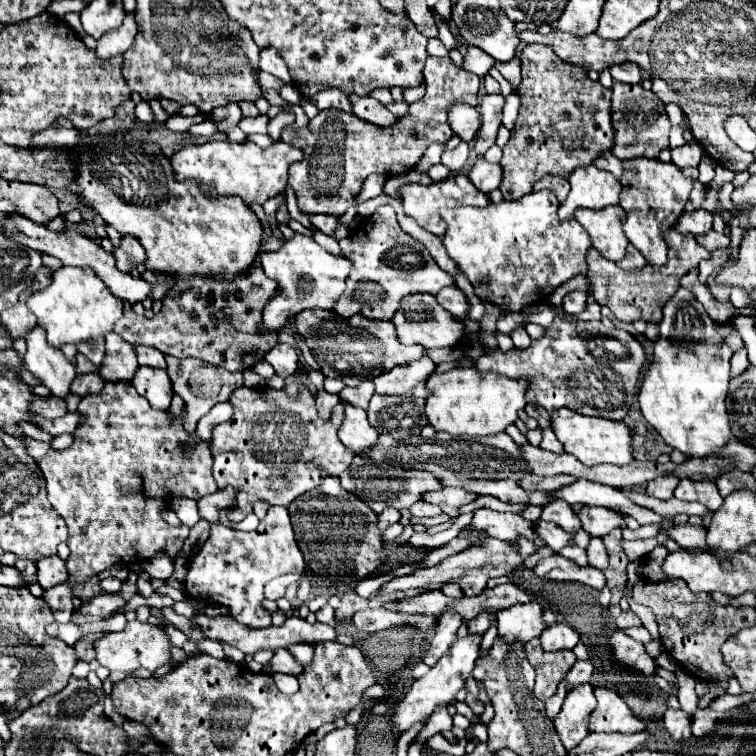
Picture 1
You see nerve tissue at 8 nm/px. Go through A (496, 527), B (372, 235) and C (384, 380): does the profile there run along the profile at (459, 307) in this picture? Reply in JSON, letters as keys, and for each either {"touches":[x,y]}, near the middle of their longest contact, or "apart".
{"A":"apart","B":{"touches":[443,288]},"C":"apart"}

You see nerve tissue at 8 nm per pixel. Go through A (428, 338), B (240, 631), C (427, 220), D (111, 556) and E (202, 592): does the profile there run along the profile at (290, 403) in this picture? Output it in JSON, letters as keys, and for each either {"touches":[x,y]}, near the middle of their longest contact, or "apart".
{"A":"apart","B":"apart","C":"apart","D":{"touches":[213,476]},"E":{"touches":[279,505]}}

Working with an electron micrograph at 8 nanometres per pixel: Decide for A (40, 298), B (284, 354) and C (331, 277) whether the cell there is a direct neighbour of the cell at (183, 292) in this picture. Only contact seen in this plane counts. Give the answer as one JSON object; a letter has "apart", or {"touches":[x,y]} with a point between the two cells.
{"A":{"touches":[117,320]},"B":{"touches":[269,350]},"C":{"touches":[267,302]}}

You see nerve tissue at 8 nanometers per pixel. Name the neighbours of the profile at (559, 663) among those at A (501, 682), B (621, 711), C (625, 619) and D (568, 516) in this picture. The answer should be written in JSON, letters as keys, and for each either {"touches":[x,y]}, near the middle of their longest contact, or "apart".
{"A":{"touches":[535,674]},"B":"apart","C":"apart","D":"apart"}

